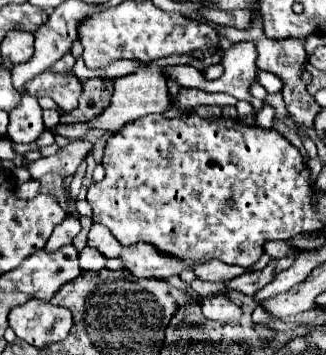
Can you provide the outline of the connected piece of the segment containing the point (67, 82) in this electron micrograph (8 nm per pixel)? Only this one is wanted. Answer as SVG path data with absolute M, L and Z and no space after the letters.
M51 70L37 74L31 82L27 82L27 92L35 96L49 96L61 108L61 112L71 112L77 108L77 100L81 96L81 82L73 72L55 74Z

